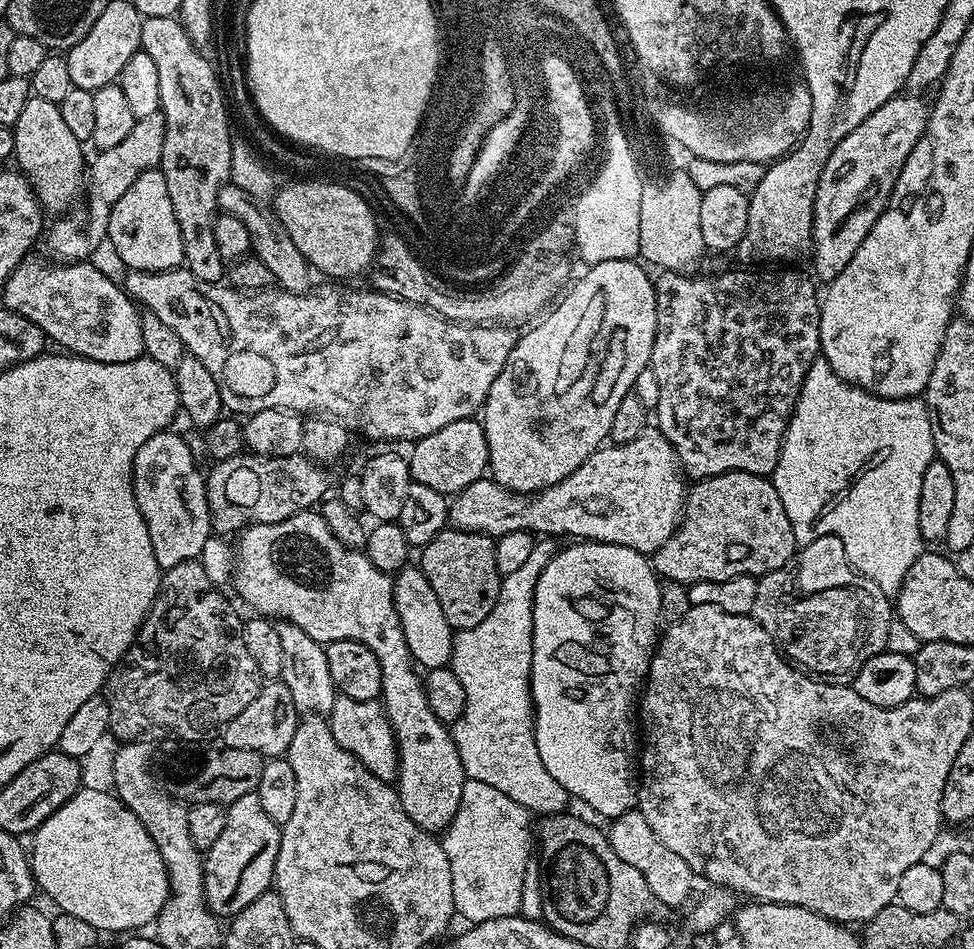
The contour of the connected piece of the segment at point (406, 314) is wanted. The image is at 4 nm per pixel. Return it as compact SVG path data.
M181 266L178 268L171 268L169 272L133 272L127 273L128 277L122 280L122 287L125 292L132 298L133 301L145 304L147 311L151 315L156 316L162 322L166 322L166 326L170 326L174 330L174 334L178 334L178 338L184 343L185 349L199 358L206 366L210 374L213 375L214 382L217 383L217 388L220 391L221 402L223 407L229 413L240 414L236 412L244 412L243 414L251 414L258 410L270 410L271 408L285 408L288 412L298 412L308 418L323 418L326 420L334 420L337 424L341 424L344 428L348 429L349 433L356 434L356 432L365 432L372 440L408 440L407 442L415 442L426 438L426 434L434 434L434 430L442 430L442 426L450 426L450 422L458 422L459 420L466 420L475 417L477 413L483 409L484 399L490 394L490 386L494 386L494 378L498 378L498 374L502 374L502 370L506 366L506 362L512 357L512 348L516 345L518 339L518 332L512 328L499 328L499 323L488 324L460 324L456 320L447 320L446 317L440 316L437 312L432 312L431 309L424 307L423 304L411 304L405 300L399 300L396 296L390 296L386 292L377 292L375 290L367 290L363 292L360 288L319 288L313 287L307 292L287 292L284 288L273 286L271 288L262 288L259 290L241 290L231 286L225 286L223 283L217 282L215 284L207 284L198 278L194 278L194 274L190 274L188 269Z

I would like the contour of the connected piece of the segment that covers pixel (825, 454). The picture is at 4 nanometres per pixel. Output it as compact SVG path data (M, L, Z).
M817 358L812 361L800 387L800 396L796 400L795 408L792 409L792 415L788 418L784 441L780 447L780 457L770 479L774 490L778 490L778 498L782 498L782 510L786 510L786 518L790 518L790 526L794 530L797 545L803 546L814 542L814 538L819 536L836 536L842 542L845 558L855 571L865 580L877 584L882 591L895 594L899 592L900 583L904 581L904 575L908 573L910 566L926 548L926 542L920 537L918 530L918 494L922 494L922 474L926 474L926 466L935 456L932 419L928 416L928 406L923 399L887 400L876 396L872 392L847 384L842 378L838 378L838 374L834 374L834 370L830 370L827 360Z

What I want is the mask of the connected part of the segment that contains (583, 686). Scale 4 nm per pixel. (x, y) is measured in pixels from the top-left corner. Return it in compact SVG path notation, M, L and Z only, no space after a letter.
M572 542L569 548L561 547L556 555L551 556L546 566L536 579L532 595L532 678L530 681L530 699L534 709L532 733L538 746L538 758L542 758L542 766L546 766L546 774L568 791L573 801L581 800L588 808L593 808L600 816L615 818L633 811L638 804L638 736L632 729L634 709L638 697L648 679L648 667L652 654L656 651L658 633L662 628L660 613L659 588L656 569L649 557L643 552L635 552L626 546L617 544L598 544L595 542Z

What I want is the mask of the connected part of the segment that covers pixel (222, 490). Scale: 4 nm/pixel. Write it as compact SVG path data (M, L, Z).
M241 454L215 461L211 466L213 468L206 472L206 487L212 530L216 534L236 534L249 524L282 522L299 512L315 509L329 495L325 469L304 454Z

